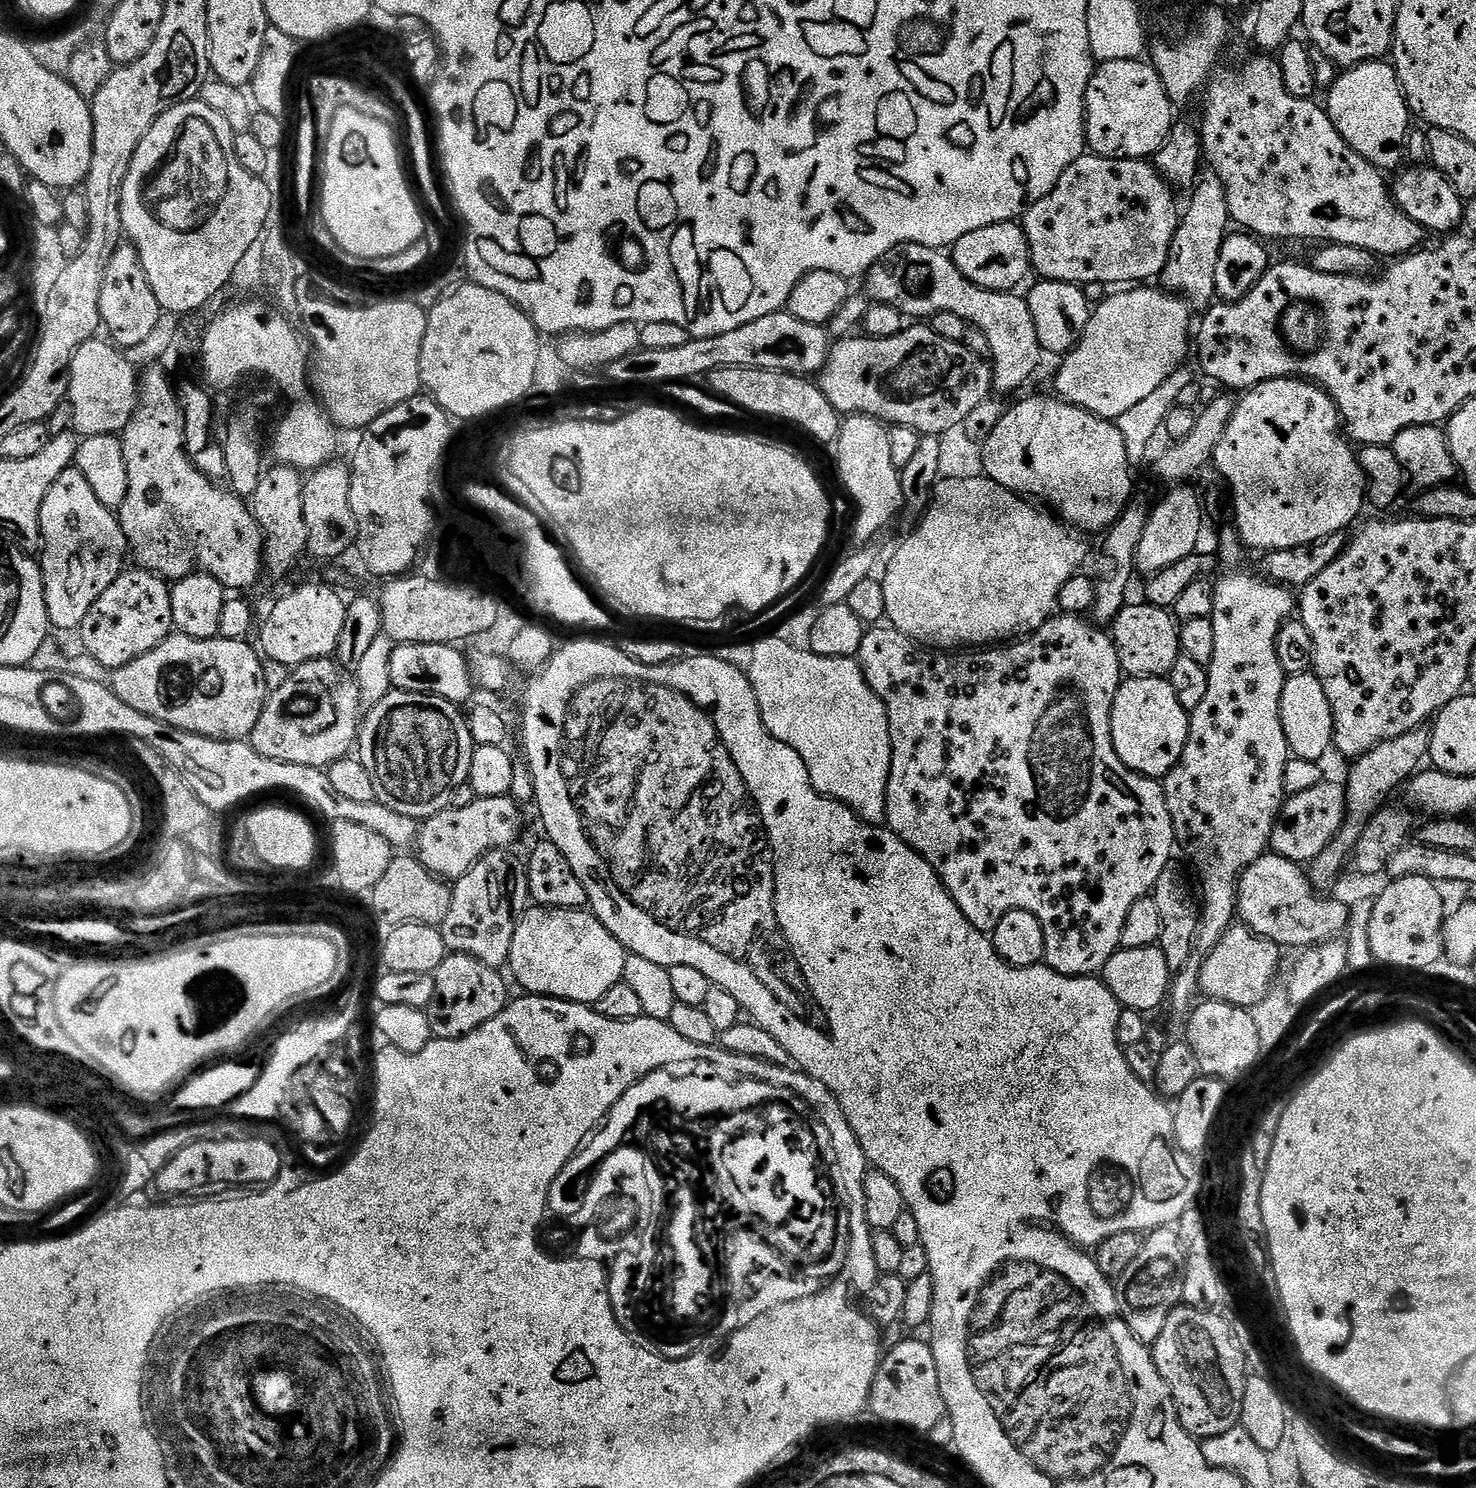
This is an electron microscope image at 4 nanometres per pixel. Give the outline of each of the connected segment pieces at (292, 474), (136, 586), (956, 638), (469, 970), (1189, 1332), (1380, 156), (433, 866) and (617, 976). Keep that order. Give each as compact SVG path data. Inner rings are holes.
M277 463L263 473L257 492L250 497L250 507L260 529L264 531L264 564L267 571L284 576L310 548L304 513L304 482L301 469Z
M139 566L129 567L121 572L110 590L90 606L90 614L86 614L80 624L78 635L84 643L83 651L113 670L142 658L142 654L150 654L150 650L173 635L171 598L172 590L164 577Z
M985 475L964 478L961 481L941 479L923 516L924 521L921 522L920 529L893 554L892 565L889 566L888 573L882 576L882 583L886 590L887 623L917 644L931 646L936 650L976 650L981 646L996 646L1001 642L1015 642L1025 636L1031 636L1047 620L1052 619L1062 586L1066 586L1066 582L1070 582L1070 578L1077 575L1079 568L1076 567L1088 556L1088 544L1084 541L1087 539L1071 524L1065 524L1051 511L1037 506L1031 499L1006 490L1006 486L998 486L998 482L988 479Z
M449 954L434 975L434 998L426 1011L430 1030L437 1040L457 1040L478 1030L478 1026L490 1022L510 1002L508 984L500 977L501 973L473 956Z
M1181 1306L1172 1311L1170 1318L1166 1318L1166 1326L1162 1326L1162 1334L1158 1334L1151 1349L1154 1366L1158 1366L1158 1374L1162 1374L1162 1382L1166 1382L1174 1398L1178 1418L1187 1432L1203 1442L1218 1438L1218 1434L1226 1434L1226 1430L1238 1427L1242 1414L1244 1383L1250 1373L1243 1344L1231 1328L1231 1322L1212 1310Z
M1378 59L1368 60L1364 64L1351 65L1337 75L1334 86L1327 89L1326 96L1328 96L1326 111L1328 117L1334 122L1338 134L1342 134L1342 138L1346 138L1348 145L1358 154L1362 154L1362 158L1366 158L1366 162L1370 162L1375 168L1381 170L1396 167L1399 169L1405 163L1406 145L1410 131L1410 125L1408 125L1410 113L1404 92L1400 89L1400 79L1391 63Z
M511 795L499 796L498 798L479 797L470 806L444 808L438 814L427 817L419 825L418 835L414 845L418 858L428 869L448 882L455 882L461 876L465 876L468 871L480 861L488 852L498 852L511 849L512 843L520 836L520 831L524 828L525 809L512 799Z
M539 906L528 910L517 919L507 963L525 993L594 1006L610 986L623 981L629 953L591 911Z

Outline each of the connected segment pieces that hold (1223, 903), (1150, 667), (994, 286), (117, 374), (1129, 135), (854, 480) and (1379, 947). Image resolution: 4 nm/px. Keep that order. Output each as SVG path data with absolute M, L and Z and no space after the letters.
M1228 572L1219 581L1215 581L1214 587L1214 610L1211 614L1211 622L1214 626L1214 658L1211 664L1207 665L1210 686L1206 689L1206 698L1202 701L1198 710L1190 714L1190 723L1188 726L1188 741L1186 750L1182 750L1182 758L1170 770L1167 776L1163 777L1164 797L1166 806L1170 810L1170 818L1174 826L1176 843L1179 851L1184 851L1192 859L1192 864L1196 867L1196 872L1200 875L1200 888L1204 891L1202 896L1202 911L1200 913L1200 928L1195 939L1195 951L1200 954L1207 954L1212 951L1214 945L1220 943L1229 928L1233 927L1236 915L1236 887L1240 881L1240 875L1249 868L1254 862L1258 862L1260 856L1269 851L1272 842L1272 831L1276 825L1276 820L1280 817L1280 807L1284 805L1286 793L1284 791L1284 775L1286 766L1290 759L1286 734L1282 730L1282 718L1280 717L1280 707L1282 706L1282 686L1285 682L1282 662L1278 662L1278 634L1281 626L1287 620L1293 619L1294 613L1298 608L1298 600L1295 595L1285 585L1274 584L1263 575L1252 572Z
M1147 602L1125 604L1118 618L1110 626L1110 635L1118 650L1120 671L1125 677L1167 677L1168 672L1174 670L1174 662L1178 662L1178 658L1182 655L1180 624L1175 615L1169 609L1159 608Z
M1011 220L1001 224L982 226L982 230L974 230L970 234L966 234L966 238L958 238L958 242L952 245L950 249L950 255L958 266L958 270L962 270L962 274L966 274L966 278L970 278L970 282L995 292L1010 292L1019 289L1019 284L1027 278L1028 272L1030 276L1030 269L1032 268L1030 246L1028 245L1024 229L1019 223Z
M107 339L87 340L74 354L72 373L68 379L67 403L72 403L72 424L81 437L123 433L136 413L138 368L127 360L125 353Z
M1147 59L1106 62L1093 71L1084 99L1084 135L1089 149L1097 156L1115 160L1148 160L1168 140L1172 133L1174 101L1162 86L1162 78Z
M852 414L841 423L840 437L834 441L836 448L836 468L840 471L840 480L844 483L844 488L848 491L850 499L856 503L856 508L860 513L856 516L856 536L860 542L872 542L872 539L899 514L900 508L904 504L904 495L900 485L901 469L894 466L890 458L890 438L888 428L879 420L872 416L861 416Z
M1407 876L1397 880L1388 880L1381 890L1380 897L1373 899L1373 914L1370 917L1370 949L1377 965L1388 964L1389 969L1396 970L1399 964L1430 964L1440 949L1437 939L1441 922L1446 919L1444 896L1440 893L1441 885L1425 876Z

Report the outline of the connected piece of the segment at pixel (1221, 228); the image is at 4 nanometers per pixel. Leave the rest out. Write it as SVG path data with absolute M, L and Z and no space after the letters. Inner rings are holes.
M1210 170L1205 171L1191 189L1188 209L1183 209L1180 225L1170 246L1170 258L1164 267L1162 284L1167 291L1183 296L1189 305L1207 309L1216 296L1214 273L1218 270L1218 254L1230 232L1228 190Z

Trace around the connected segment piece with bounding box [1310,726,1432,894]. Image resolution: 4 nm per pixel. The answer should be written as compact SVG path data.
M1421 726L1406 734L1398 734L1398 738L1390 738L1374 746L1374 750L1357 756L1351 761L1352 769L1348 772L1344 790L1346 805L1344 825L1341 826L1339 834L1332 839L1330 846L1326 846L1326 850L1322 850L1322 854L1318 854L1318 858L1310 865L1310 879L1317 892L1328 894L1333 891L1331 888L1339 882L1340 875L1344 872L1344 863L1346 865L1349 863L1368 820L1382 807L1383 796L1390 795L1400 783L1401 787L1421 771L1423 764L1420 763L1428 760L1428 747L1431 741L1431 731Z

